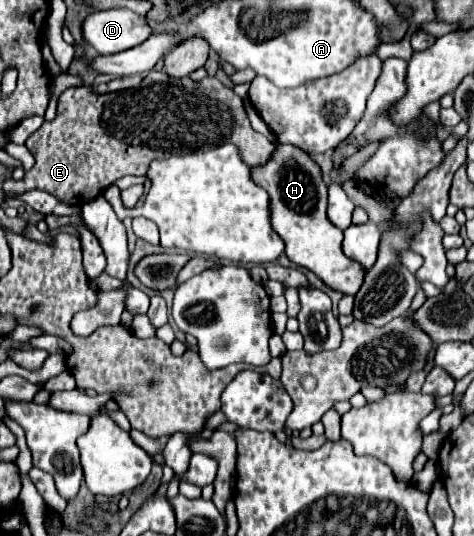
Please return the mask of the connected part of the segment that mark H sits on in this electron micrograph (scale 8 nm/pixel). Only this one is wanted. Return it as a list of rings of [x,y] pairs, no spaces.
[[[279,144],[267,164],[255,166],[251,172],[255,184],[263,186],[271,196],[271,226],[285,240],[285,254],[297,266],[309,268],[317,274],[329,288],[351,294],[359,292],[367,270],[355,260],[347,258],[341,250],[343,230],[333,228],[327,218],[327,186],[321,180],[319,166],[309,160],[309,156],[291,146]]]

